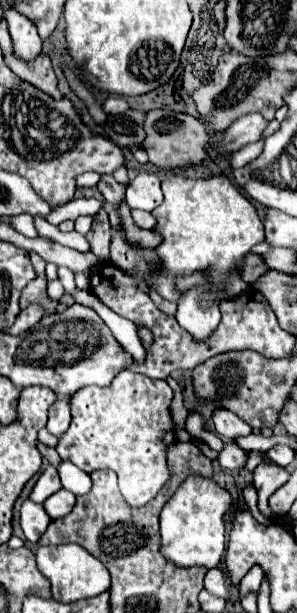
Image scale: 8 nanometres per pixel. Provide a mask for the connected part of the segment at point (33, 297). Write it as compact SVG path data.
M30 251L30 260L36 271L34 281L30 281L30 285L24 289L20 297L21 310L26 309L28 305L40 305L42 309L46 309L46 313L56 311L56 307L60 305L60 299L50 299L47 291L47 281L45 275L46 262L36 253Z

